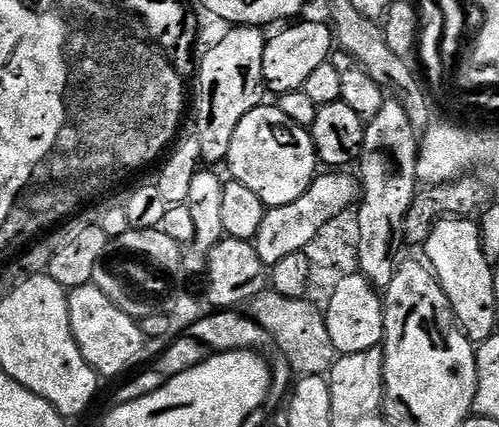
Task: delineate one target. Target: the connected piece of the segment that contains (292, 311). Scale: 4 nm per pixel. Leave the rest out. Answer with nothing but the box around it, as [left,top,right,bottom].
[246,291,337,377]

